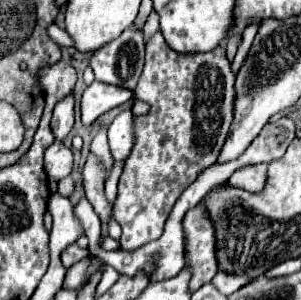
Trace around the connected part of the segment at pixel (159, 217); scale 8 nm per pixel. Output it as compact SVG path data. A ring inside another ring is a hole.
M159 31L147 41L145 67L135 87L134 96L151 105L151 111L145 117L135 117L137 145L129 159L125 161L117 187L117 197L113 201L113 219L123 229L123 235L119 239L121 249L137 249L147 241L159 239L163 235L165 221L181 193L201 175L201 171L217 163L217 157L221 153L221 147L225 145L233 121L233 103L235 103L233 85L235 75L231 73L229 61L225 57L225 43L221 43L209 53L177 55L177 51L173 51L165 43Z

